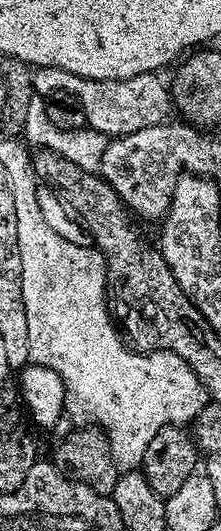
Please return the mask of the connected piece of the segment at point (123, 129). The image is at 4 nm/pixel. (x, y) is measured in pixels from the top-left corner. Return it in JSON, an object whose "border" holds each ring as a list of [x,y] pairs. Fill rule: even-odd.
{"border":[[[40,67],[31,76],[31,87],[39,95],[54,97],[65,95],[70,97],[83,111],[83,118],[86,126],[90,130],[99,132],[104,137],[118,137],[137,133],[137,129],[149,129],[153,125],[164,122],[168,118],[167,114],[172,114],[173,104],[171,93],[166,82],[159,80],[158,74],[138,75],[128,79],[82,79],[68,71],[53,69],[52,67]]]}

